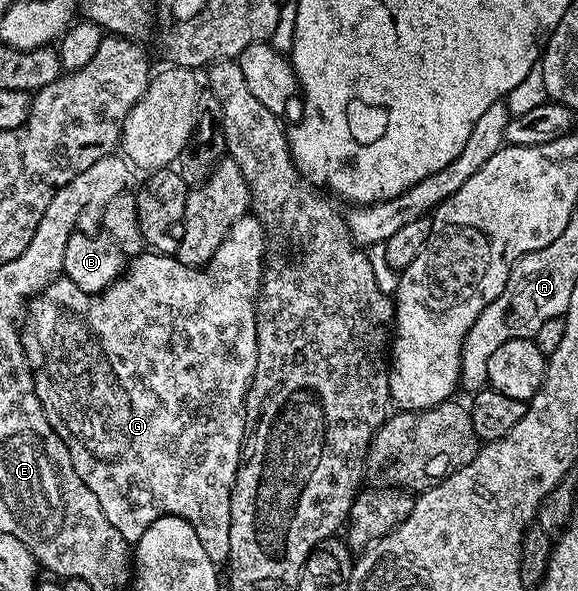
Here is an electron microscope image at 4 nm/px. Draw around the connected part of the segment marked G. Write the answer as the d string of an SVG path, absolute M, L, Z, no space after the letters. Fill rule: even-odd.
M248 214L237 218L237 222L233 222L233 226L229 230L227 239L221 242L221 246L213 254L211 263L206 267L191 268L187 264L181 263L178 258L171 254L160 254L154 250L144 250L137 256L130 257L129 263L126 265L125 274L120 275L119 279L114 280L109 287L104 288L98 294L92 294L81 290L81 286L77 286L77 282L66 278L55 280L49 286L45 286L45 290L37 296L31 297L25 308L25 315L21 320L21 335L23 337L23 353L27 355L27 363L31 365L31 371L35 377L35 393L41 402L41 406L45 410L45 418L49 418L49 426L53 426L53 430L61 438L61 442L65 442L65 446L71 455L73 466L77 470L77 474L81 478L81 482L85 482L85 486L89 488L97 496L100 502L101 510L104 511L106 518L121 532L123 538L127 541L134 542L141 538L141 534L145 534L145 530L153 522L157 522L157 518L162 516L180 516L185 518L185 522L189 522L189 526L193 526L193 530L197 530L197 538L201 538L201 546L205 546L205 554L209 554L209 558L216 566L222 565L227 560L229 554L229 530L231 529L231 491L235 485L235 475L239 469L239 461L243 454L243 438L247 435L247 391L251 385L251 379L255 373L257 366L257 322L255 321L255 305L257 303L257 285L262 281L265 271L265 256L263 260L263 251L267 248L268 237L265 235L263 224L255 215Z

